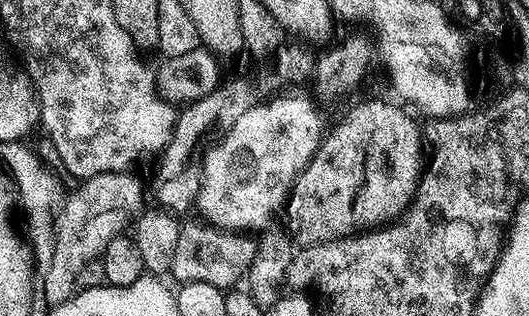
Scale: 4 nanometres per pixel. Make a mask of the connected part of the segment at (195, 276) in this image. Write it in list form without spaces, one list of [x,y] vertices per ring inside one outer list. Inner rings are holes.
[[[206,222],[199,224],[184,223],[179,229],[177,246],[173,253],[170,279],[179,280],[180,285],[189,282],[209,282],[209,286],[227,290],[232,287],[231,280],[240,279],[239,274],[239,251],[243,248],[242,267],[247,269],[253,265],[256,249],[256,241],[250,235],[224,232],[222,229],[213,228]]]

